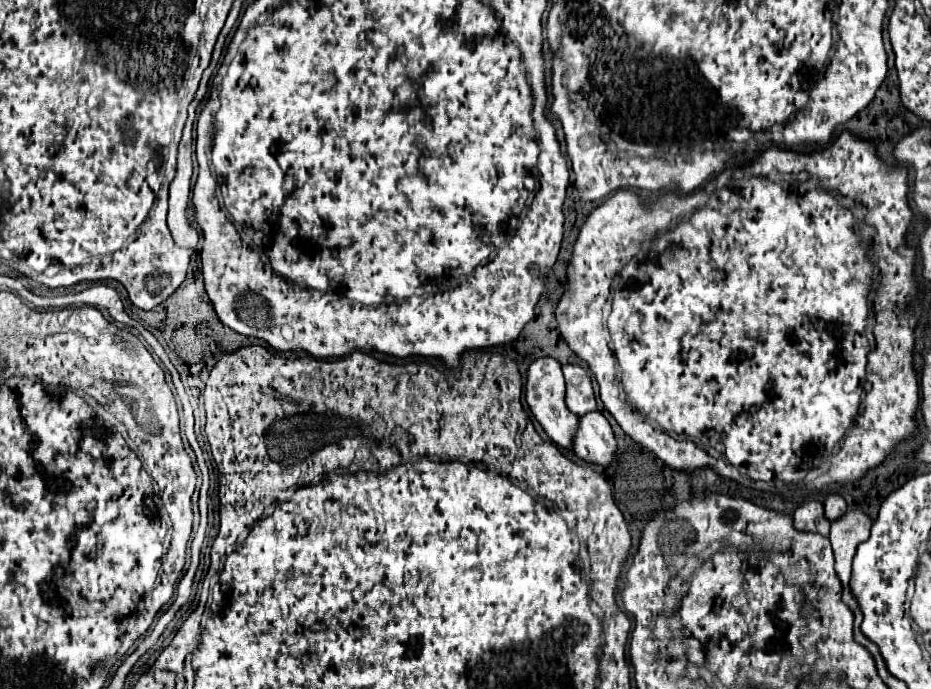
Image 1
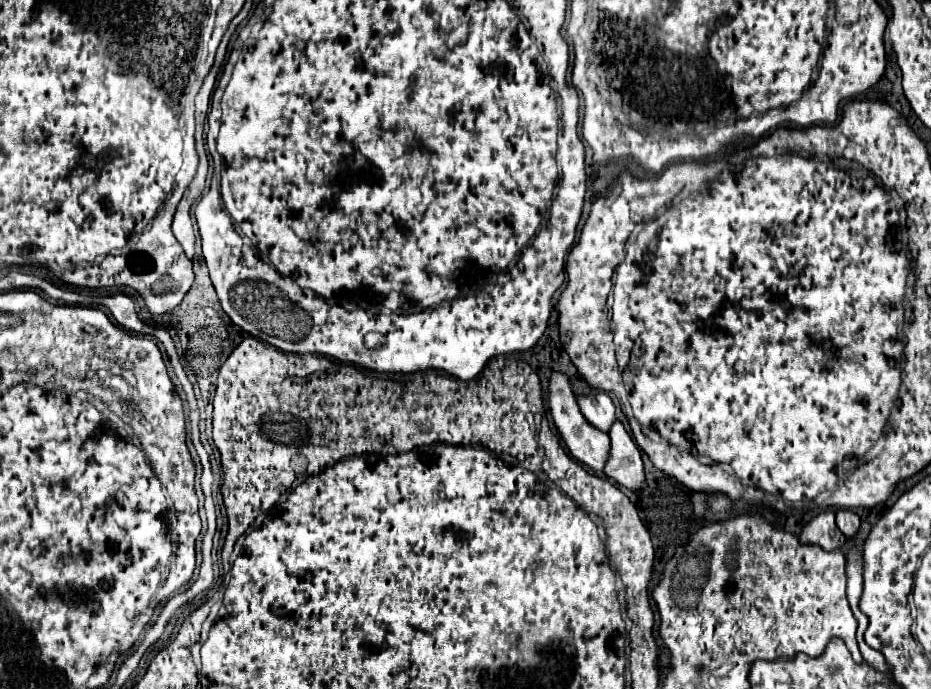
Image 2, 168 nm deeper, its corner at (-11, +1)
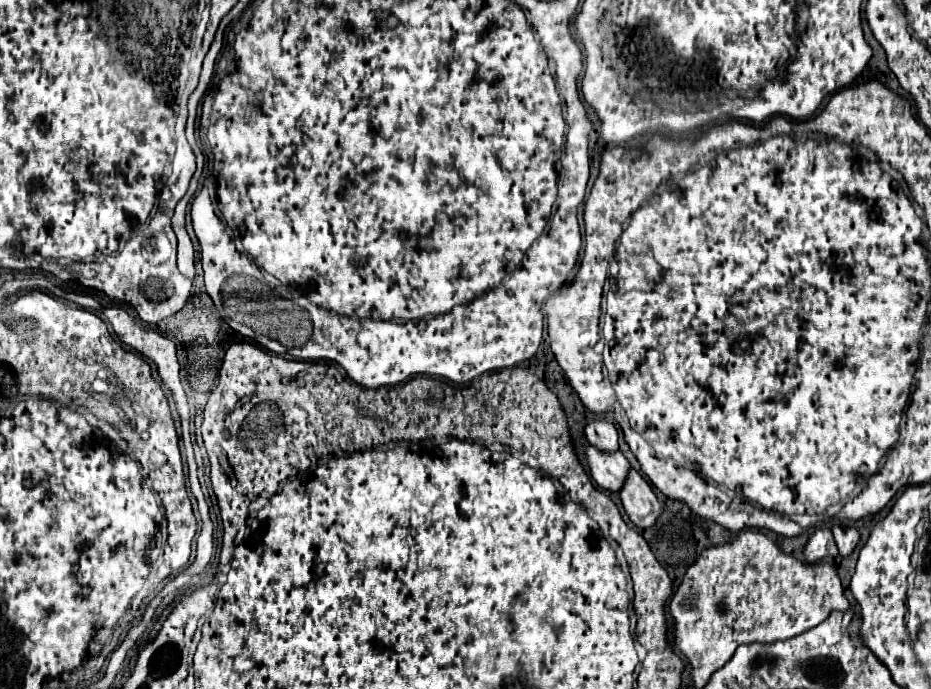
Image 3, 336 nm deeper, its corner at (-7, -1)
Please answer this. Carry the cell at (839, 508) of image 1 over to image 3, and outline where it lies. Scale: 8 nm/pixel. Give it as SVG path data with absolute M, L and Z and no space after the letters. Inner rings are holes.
M836 523L832 527L832 533L834 533L834 539L836 539L836 545L838 545L838 551L842 557L848 557L856 545L858 545L858 539L860 539L860 533L858 529L854 527L844 527L840 523Z

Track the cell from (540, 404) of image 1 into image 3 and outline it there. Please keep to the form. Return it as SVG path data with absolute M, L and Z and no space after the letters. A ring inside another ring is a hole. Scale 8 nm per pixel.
M588 445L586 447L586 459L588 459L592 479L602 489L606 489L610 493L618 493L624 487L630 463L626 461L626 457L620 451L616 451L616 453L600 453L598 449Z

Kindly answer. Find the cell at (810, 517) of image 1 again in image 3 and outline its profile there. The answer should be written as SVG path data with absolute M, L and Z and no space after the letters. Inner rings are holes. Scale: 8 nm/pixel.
M828 527L816 529L810 535L810 539L808 539L808 545L804 549L804 555L806 555L806 561L808 563L816 563L816 561L822 561L826 557L832 557L832 559L838 557L838 549L836 549L832 531Z

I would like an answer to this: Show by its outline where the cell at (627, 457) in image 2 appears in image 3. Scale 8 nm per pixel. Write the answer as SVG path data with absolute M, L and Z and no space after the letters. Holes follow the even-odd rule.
M630 469L626 485L620 491L620 499L628 519L640 529L654 527L662 513L662 503L658 501L650 483L636 469Z

